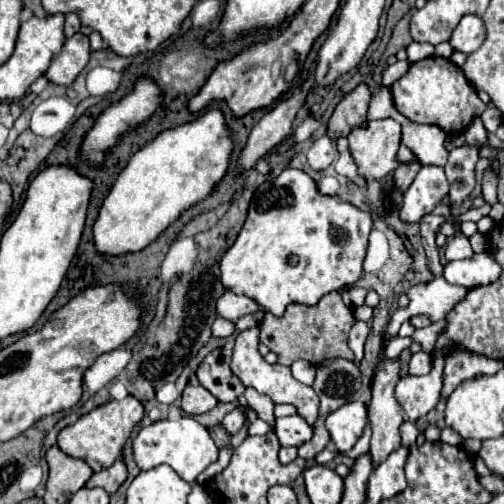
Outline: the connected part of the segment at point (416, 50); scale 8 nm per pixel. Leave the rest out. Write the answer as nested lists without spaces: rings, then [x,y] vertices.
[[[410,43],[410,47],[406,51],[408,51],[408,61],[416,63],[420,59],[432,57],[434,55],[434,45],[430,45],[430,43]]]

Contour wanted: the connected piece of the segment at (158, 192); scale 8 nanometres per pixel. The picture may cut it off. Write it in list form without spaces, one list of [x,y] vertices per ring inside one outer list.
[[[208,109],[206,113],[198,113],[188,123],[158,133],[152,141],[148,141],[128,159],[126,167],[118,173],[110,193],[106,195],[92,229],[96,251],[104,255],[124,255],[124,253],[138,253],[146,249],[184,211],[188,211],[190,207],[194,207],[196,203],[204,201],[208,195],[214,193],[216,185],[228,173],[232,147],[234,147],[234,137],[220,109]]]

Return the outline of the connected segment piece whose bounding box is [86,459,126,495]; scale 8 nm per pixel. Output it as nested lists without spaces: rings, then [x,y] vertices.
[[[118,459],[112,467],[94,473],[94,475],[90,477],[90,481],[86,483],[86,487],[88,487],[88,489],[92,489],[92,487],[102,487],[102,489],[106,489],[106,493],[112,495],[112,493],[118,491],[118,487],[120,487],[124,481],[126,481],[126,465],[124,465],[122,459]]]

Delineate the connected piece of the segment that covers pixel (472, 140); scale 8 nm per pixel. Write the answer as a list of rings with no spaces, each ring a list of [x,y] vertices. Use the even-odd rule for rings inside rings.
[[[476,117],[472,123],[470,123],[470,127],[464,131],[464,137],[466,137],[466,145],[474,145],[474,147],[490,147],[490,149],[494,149],[492,145],[490,145],[490,141],[488,141],[488,131],[484,129],[484,125],[482,125],[482,121]]]

